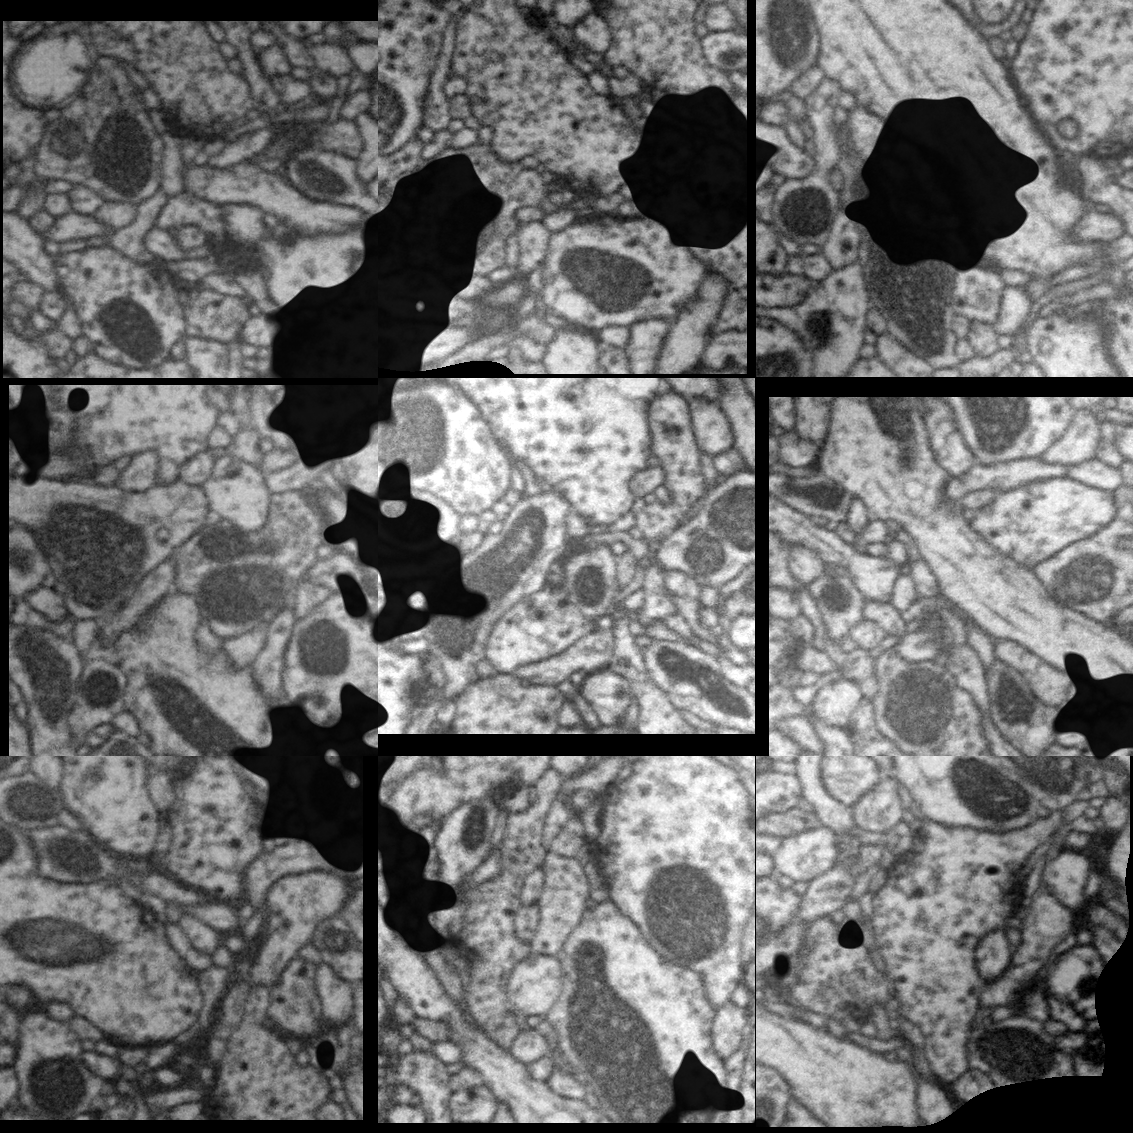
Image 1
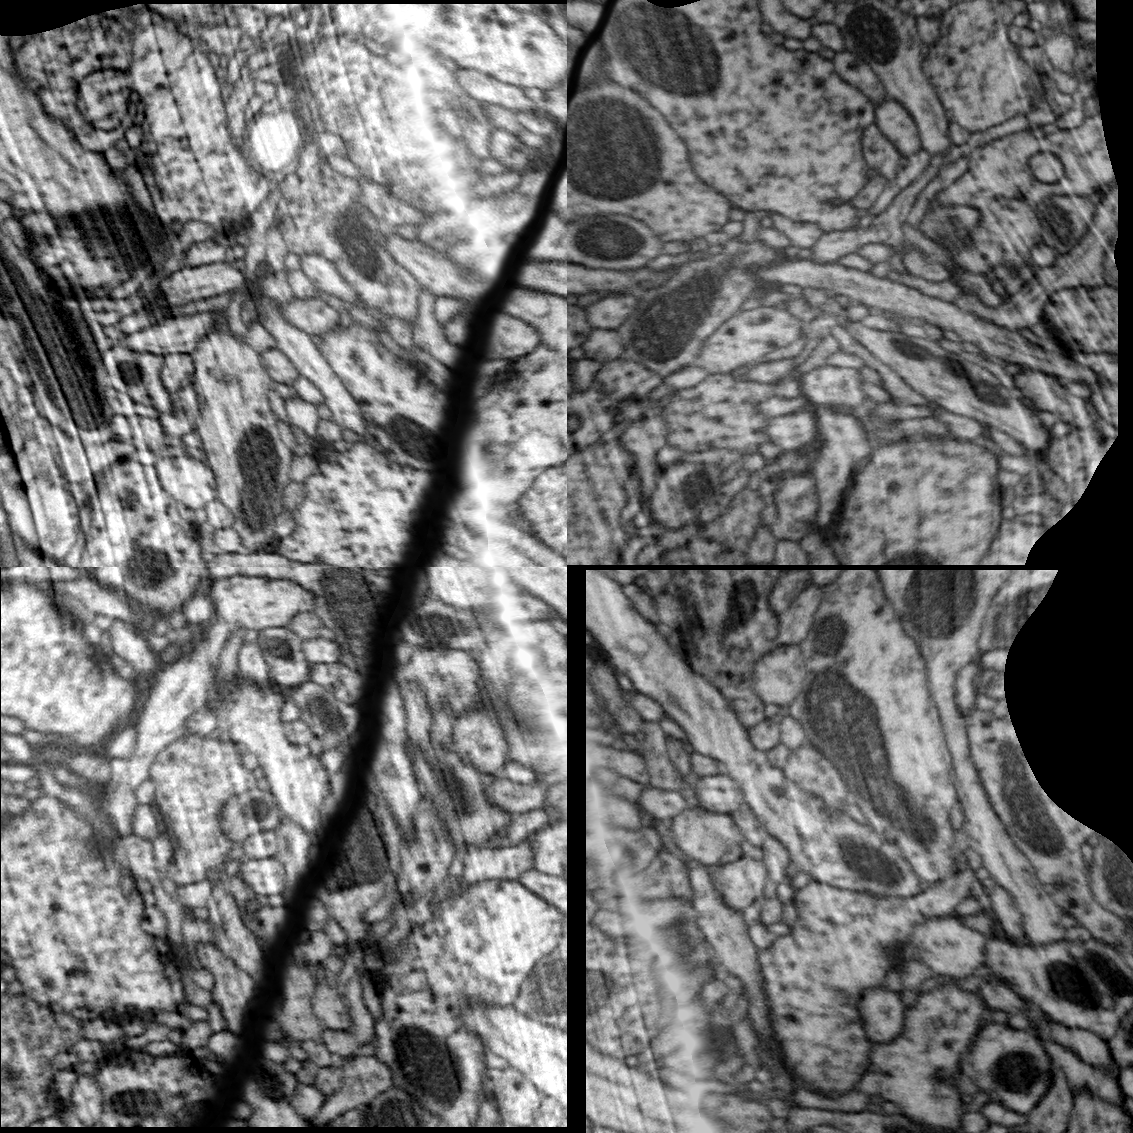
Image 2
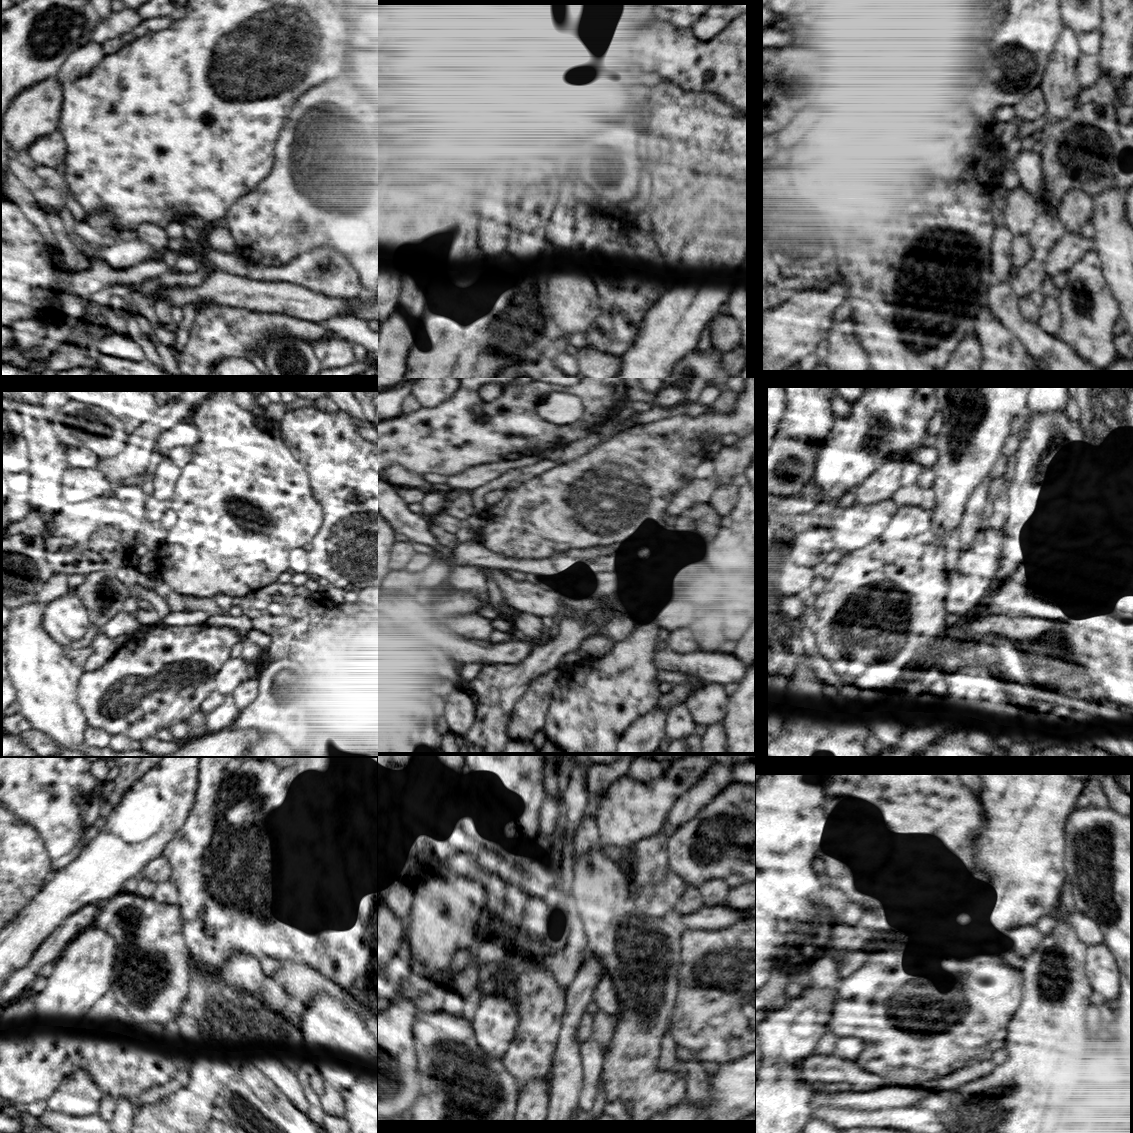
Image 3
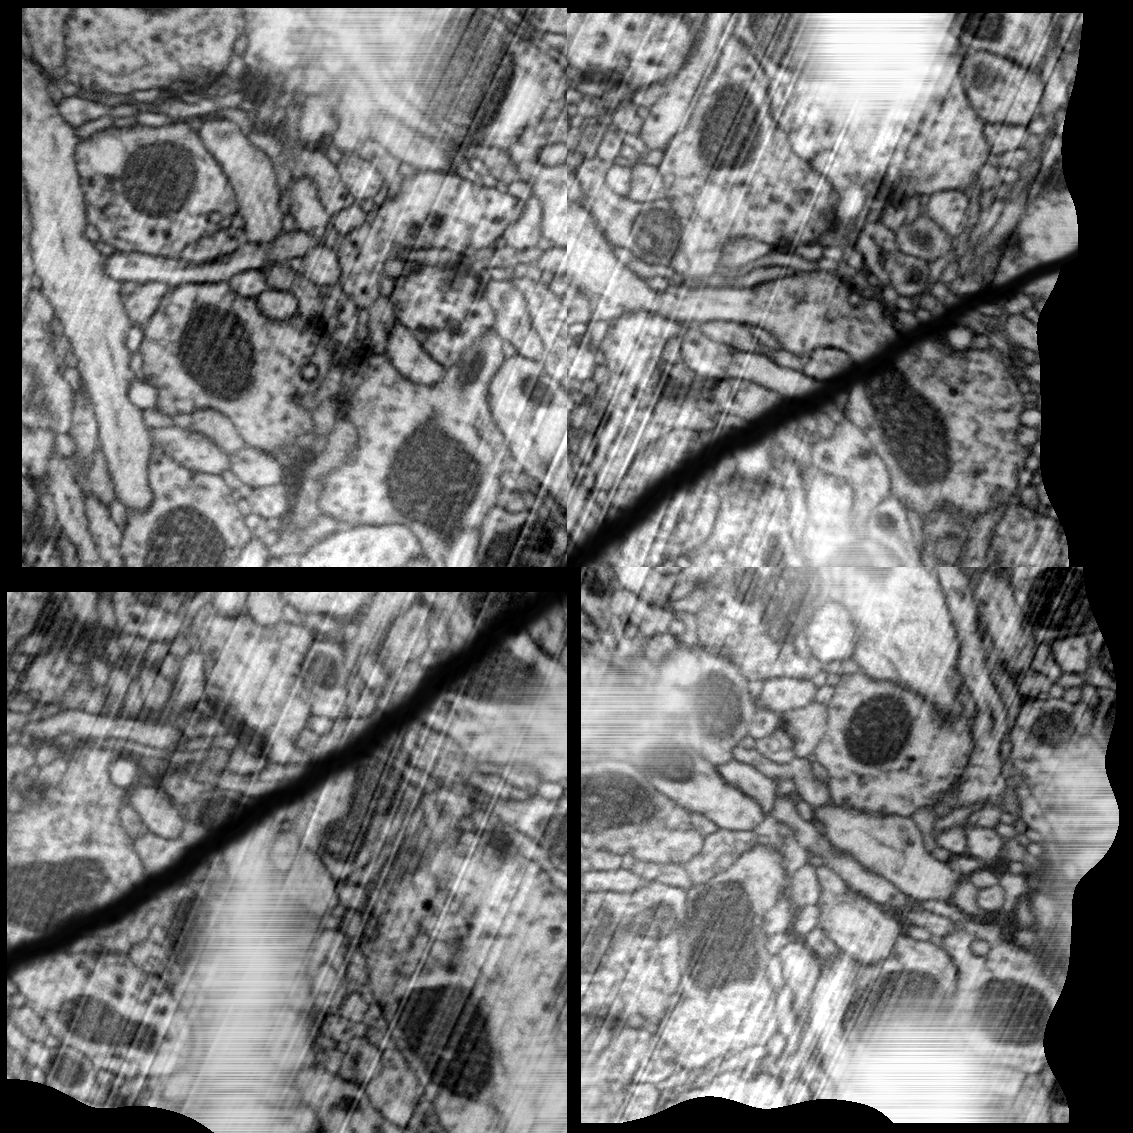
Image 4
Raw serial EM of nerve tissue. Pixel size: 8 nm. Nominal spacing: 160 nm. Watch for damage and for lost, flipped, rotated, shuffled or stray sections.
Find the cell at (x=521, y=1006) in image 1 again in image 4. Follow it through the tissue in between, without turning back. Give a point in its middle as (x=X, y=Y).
(x=830, y=635)

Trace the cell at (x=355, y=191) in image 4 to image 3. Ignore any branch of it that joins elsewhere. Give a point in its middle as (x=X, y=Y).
(x=673, y=615)

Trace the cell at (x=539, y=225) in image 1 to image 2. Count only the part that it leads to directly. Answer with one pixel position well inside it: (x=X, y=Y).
(x=86, y=1101)

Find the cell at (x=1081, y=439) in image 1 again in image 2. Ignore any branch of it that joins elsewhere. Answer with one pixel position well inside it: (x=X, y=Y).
(x=510, y=863)

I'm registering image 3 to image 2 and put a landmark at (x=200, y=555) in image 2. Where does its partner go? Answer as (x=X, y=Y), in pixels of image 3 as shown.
(x=830, y=588)

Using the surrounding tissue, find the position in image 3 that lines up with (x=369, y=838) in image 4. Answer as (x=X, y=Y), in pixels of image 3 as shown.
(x=1000, y=67)

